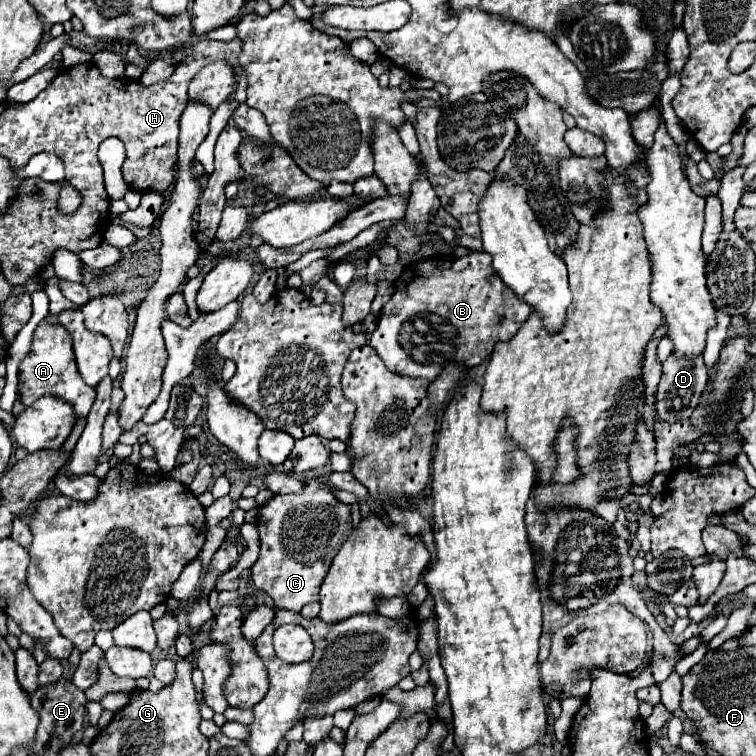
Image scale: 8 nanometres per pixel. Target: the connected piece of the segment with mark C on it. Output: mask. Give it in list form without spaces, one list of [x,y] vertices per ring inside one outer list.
[[[307,480],[299,494],[273,496],[263,506],[259,506],[255,524],[261,538],[261,554],[255,566],[251,568],[253,584],[273,600],[275,608],[285,608],[291,612],[299,612],[305,604],[319,600],[319,588],[327,576],[327,570],[335,554],[339,552],[339,546],[345,542],[347,534],[353,530],[351,508],[335,498],[331,486],[317,480]]]

